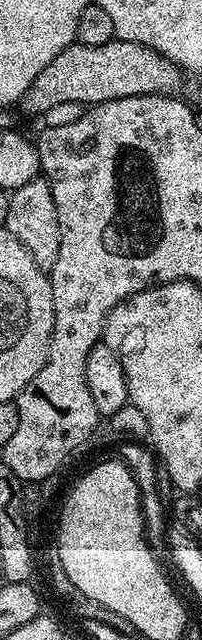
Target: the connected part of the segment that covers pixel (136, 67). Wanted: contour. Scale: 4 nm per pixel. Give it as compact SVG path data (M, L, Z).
M112 40L101 47L80 44L66 46L33 80L33 84L23 93L21 106L31 114L43 114L70 102L98 104L109 100L121 100L125 96L145 96L146 94L174 95L185 78L184 71L175 62L160 55L153 48L141 43Z

